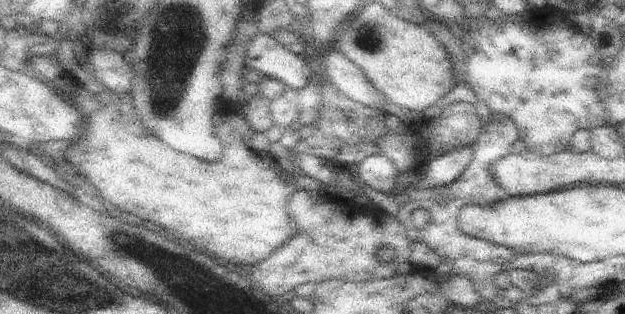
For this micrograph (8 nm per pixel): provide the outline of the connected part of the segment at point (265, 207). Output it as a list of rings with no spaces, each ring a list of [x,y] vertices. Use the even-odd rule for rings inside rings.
[[[42,54],[31,57],[29,71],[44,76],[45,81],[66,101],[71,101],[86,119],[87,132],[81,139],[68,146],[66,157],[80,173],[88,177],[88,181],[92,183],[92,191],[98,189],[110,203],[156,223],[168,233],[170,239],[192,243],[197,249],[204,249],[210,255],[220,257],[220,261],[226,261],[228,265],[234,263],[246,265],[248,268],[254,267],[297,235],[297,225],[289,215],[289,202],[297,189],[293,181],[286,178],[287,167],[282,160],[277,161],[277,157],[270,154],[262,158],[251,148],[249,137],[252,131],[242,113],[218,111],[214,115],[213,125],[222,143],[223,155],[219,161],[206,162],[176,151],[152,133],[148,133],[136,113],[130,93],[116,93],[110,90],[104,90],[99,94],[92,93],[78,81],[74,81],[73,75],[70,77],[70,73],[64,69],[56,55],[46,57]]]

